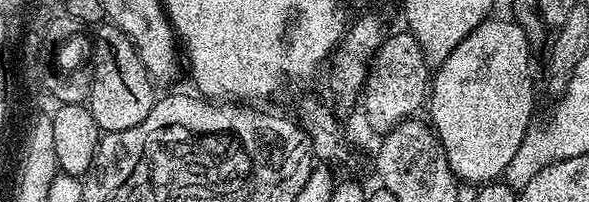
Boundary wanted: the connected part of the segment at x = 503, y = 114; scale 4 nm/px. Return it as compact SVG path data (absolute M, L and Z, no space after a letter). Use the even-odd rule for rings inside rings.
M492 16L482 24L478 24L478 28L474 28L474 32L470 32L470 36L466 36L466 40L462 40L462 44L458 44L458 48L454 48L454 52L444 62L439 63L439 66L435 69L430 80L430 89L427 92L426 111L428 110L428 115L426 115L426 118L432 129L435 130L437 140L440 141L446 152L446 160L450 164L452 173L456 175L461 183L485 184L497 181L510 164L510 160L514 160L514 152L518 152L528 127L533 125L532 109L536 106L536 90L532 87L532 66L528 63L528 50L530 50L530 43L526 40L526 32L522 32L522 28L515 20L508 21Z

